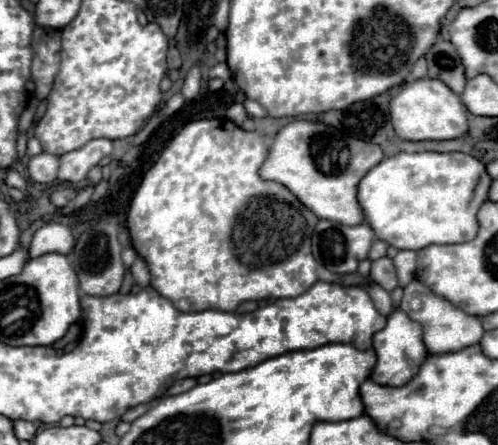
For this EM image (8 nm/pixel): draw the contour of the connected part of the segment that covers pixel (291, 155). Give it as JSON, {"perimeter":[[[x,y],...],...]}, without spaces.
{"perimeter":[[[292,121],[274,135],[260,177],[290,189],[290,193],[294,193],[318,219],[360,225],[364,217],[356,199],[356,187],[360,179],[382,161],[382,157],[384,153],[378,145],[348,137],[326,123]]]}

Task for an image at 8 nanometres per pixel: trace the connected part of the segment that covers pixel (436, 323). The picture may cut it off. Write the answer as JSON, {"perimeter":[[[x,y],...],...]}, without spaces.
{"perimeter":[[[412,281],[404,287],[404,297],[400,301],[400,309],[408,313],[410,319],[422,323],[424,327],[424,343],[430,355],[434,353],[456,353],[458,349],[464,349],[466,345],[476,345],[482,335],[482,321],[446,301],[444,297],[438,297],[436,293],[430,293],[430,287],[422,285],[420,281]]]}

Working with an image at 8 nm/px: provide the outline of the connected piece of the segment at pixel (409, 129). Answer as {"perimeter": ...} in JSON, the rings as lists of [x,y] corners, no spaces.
{"perimeter":[[[418,79],[402,85],[396,97],[390,101],[390,119],[394,131],[406,141],[444,141],[458,139],[468,131],[468,113],[460,103],[460,97],[438,79]]]}

